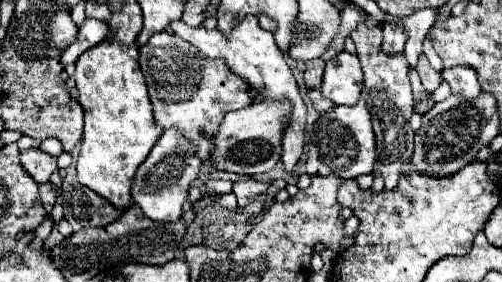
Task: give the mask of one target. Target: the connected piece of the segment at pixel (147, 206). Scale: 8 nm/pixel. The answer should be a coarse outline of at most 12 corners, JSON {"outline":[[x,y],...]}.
{"outline":[[167,129],[135,173],[133,201],[177,221],[201,167]]}

